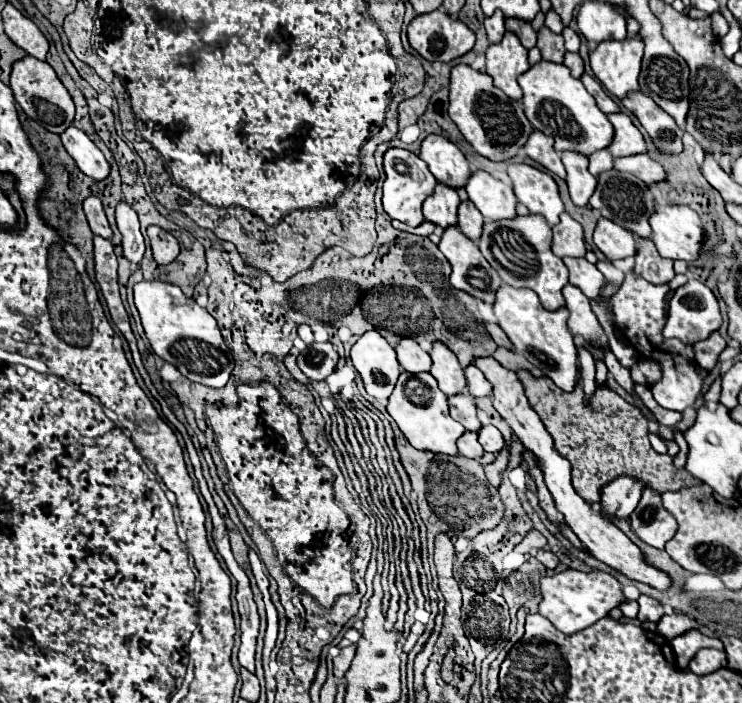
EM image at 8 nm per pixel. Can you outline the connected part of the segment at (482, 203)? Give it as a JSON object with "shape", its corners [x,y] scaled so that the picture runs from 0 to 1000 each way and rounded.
{"shape":[[[642,242],[633,248],[628,273],[631,282],[650,302],[652,313],[677,313],[695,307],[695,279],[690,267],[652,242]]]}

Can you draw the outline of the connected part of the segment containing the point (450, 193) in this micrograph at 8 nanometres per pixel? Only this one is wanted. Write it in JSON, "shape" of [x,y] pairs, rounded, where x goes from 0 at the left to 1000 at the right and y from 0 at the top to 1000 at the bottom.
{"shape":[[[588,259],[588,270],[571,284],[571,310],[601,324],[615,319],[615,299],[617,299],[620,282],[615,270],[606,265],[598,265],[596,259]]]}

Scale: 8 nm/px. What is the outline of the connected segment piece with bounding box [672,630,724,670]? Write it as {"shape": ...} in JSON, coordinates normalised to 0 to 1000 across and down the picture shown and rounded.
{"shape":[[[927,896],[927,902],[916,902],[916,905],[906,908],[906,922],[911,930],[911,945],[922,953],[941,925],[946,925],[946,922],[976,925],[976,916],[968,908],[949,905],[943,896]]]}

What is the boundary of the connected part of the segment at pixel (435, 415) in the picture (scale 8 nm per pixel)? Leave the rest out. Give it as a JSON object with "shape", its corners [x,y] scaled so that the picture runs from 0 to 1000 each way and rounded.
{"shape":[[[577,529],[571,532],[561,532],[561,538],[571,538],[571,558],[580,558],[580,569],[569,572],[569,575],[558,575],[547,560],[544,560],[544,546],[550,541],[553,532],[542,532],[542,538],[534,543],[534,555],[528,558],[526,569],[523,569],[523,589],[531,595],[531,600],[536,603],[536,609],[542,612],[542,617],[550,623],[550,629],[563,637],[563,640],[582,640],[582,643],[593,643],[593,646],[617,646],[615,637],[615,626],[620,617],[625,617],[625,606],[620,600],[615,600],[606,586],[604,586],[604,572],[601,572],[601,560],[588,549],[588,538]]]}

